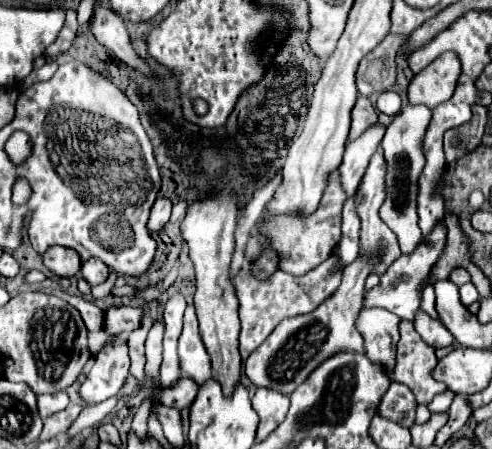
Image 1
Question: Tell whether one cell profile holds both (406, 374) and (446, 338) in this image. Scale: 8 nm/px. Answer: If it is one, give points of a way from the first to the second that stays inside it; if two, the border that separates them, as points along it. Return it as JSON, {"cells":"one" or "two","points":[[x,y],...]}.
{"cells":"two","points":[[413,321],[413,324],[415,325],[415,330],[417,330],[417,332],[423,337],[423,340],[426,340],[427,344],[434,346],[436,349]]}

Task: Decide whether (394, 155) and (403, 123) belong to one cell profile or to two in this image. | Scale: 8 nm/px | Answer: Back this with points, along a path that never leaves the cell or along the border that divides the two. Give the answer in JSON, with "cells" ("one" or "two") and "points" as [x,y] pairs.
{"cells":"one","points":[[391,150]]}

